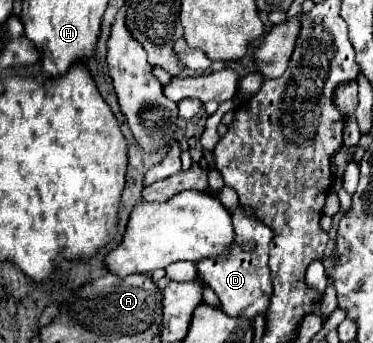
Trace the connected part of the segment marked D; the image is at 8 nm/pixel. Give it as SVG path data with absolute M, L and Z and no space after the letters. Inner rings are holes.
M236 207L232 211L234 217L234 231L236 231L236 245L228 259L202 259L198 267L198 277L214 289L222 303L222 311L230 317L242 317L250 323L258 315L266 315L272 297L272 281L268 273L268 251L270 241L274 239L274 231L264 225L260 219L250 219L242 215L242 209ZM252 297L252 301L250 301Z

